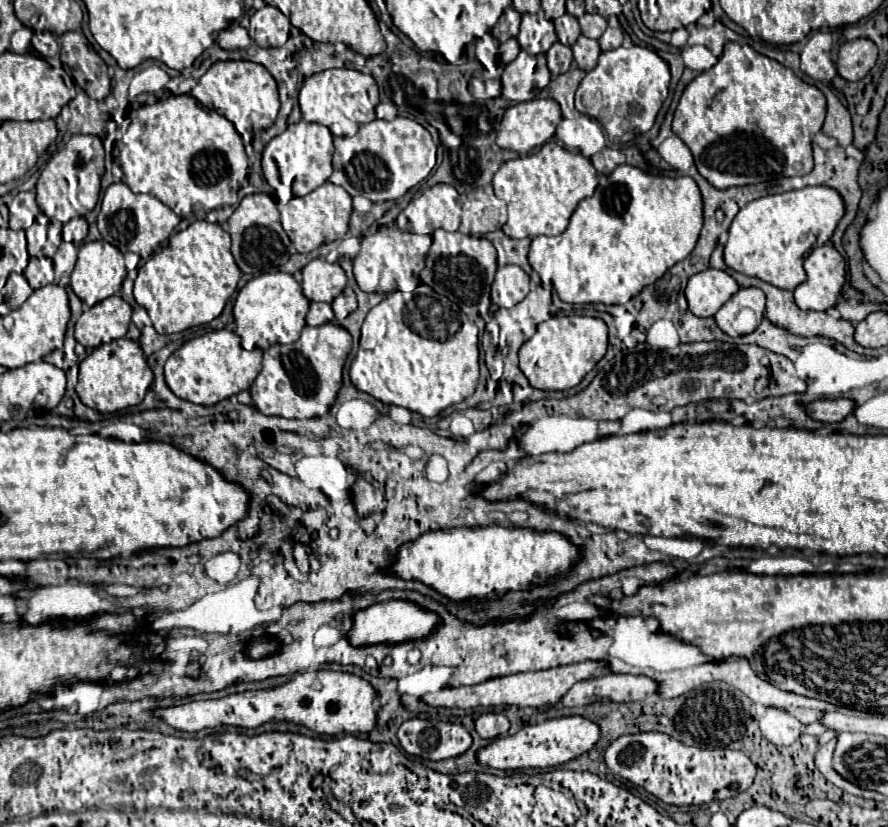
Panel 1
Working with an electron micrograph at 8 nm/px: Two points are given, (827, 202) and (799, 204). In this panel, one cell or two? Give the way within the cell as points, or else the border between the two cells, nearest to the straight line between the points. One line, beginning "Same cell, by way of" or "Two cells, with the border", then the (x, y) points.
Same cell, by way of (814, 206)

